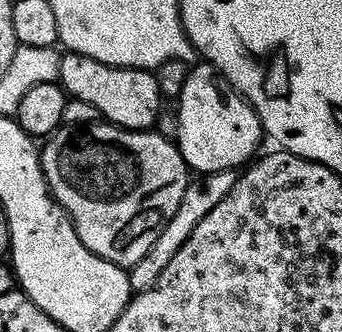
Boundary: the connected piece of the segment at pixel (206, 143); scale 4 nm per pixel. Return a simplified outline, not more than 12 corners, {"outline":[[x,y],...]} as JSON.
{"outline":[[209,63],[176,98],[178,150],[198,175],[245,166],[264,130]]}

